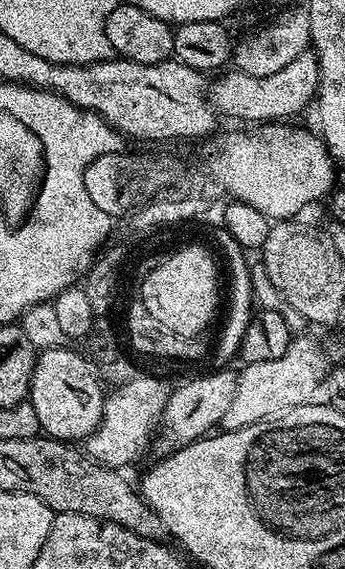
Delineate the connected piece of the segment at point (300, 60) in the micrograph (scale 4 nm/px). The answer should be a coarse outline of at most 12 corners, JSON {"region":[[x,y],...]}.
{"region":[[319,58],[281,71],[212,80],[216,114],[251,123],[291,119],[319,92]]}

